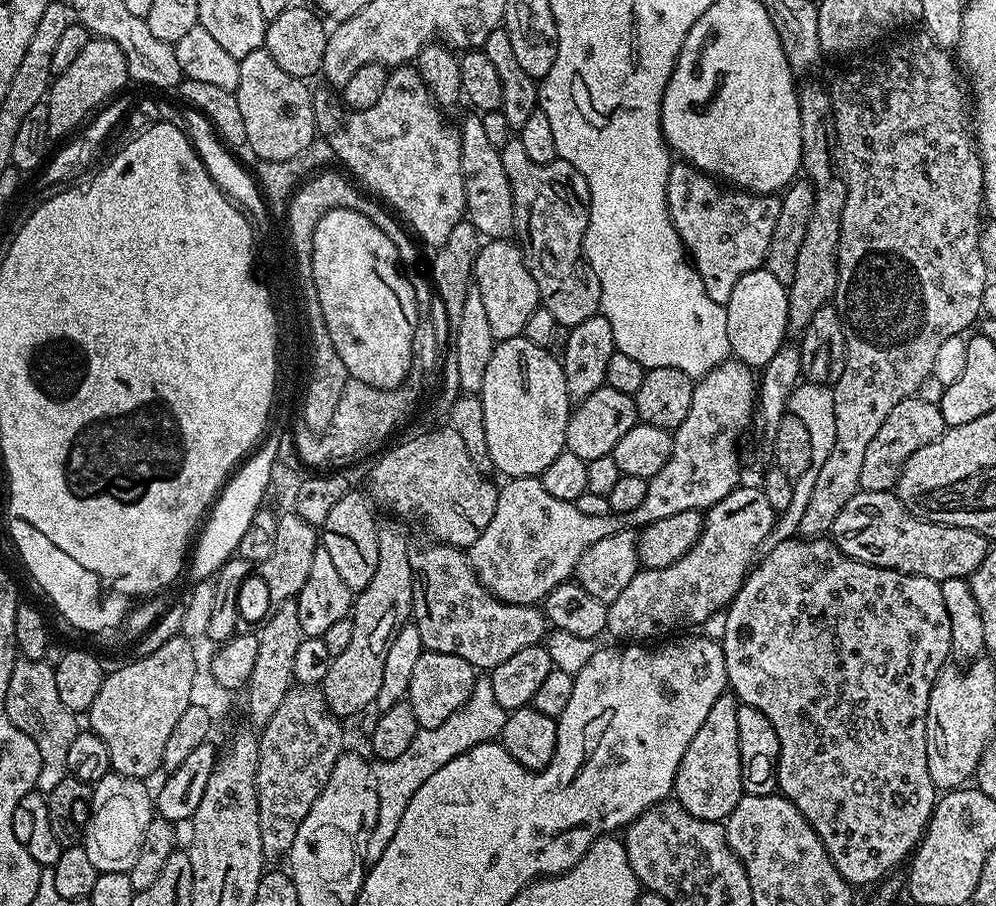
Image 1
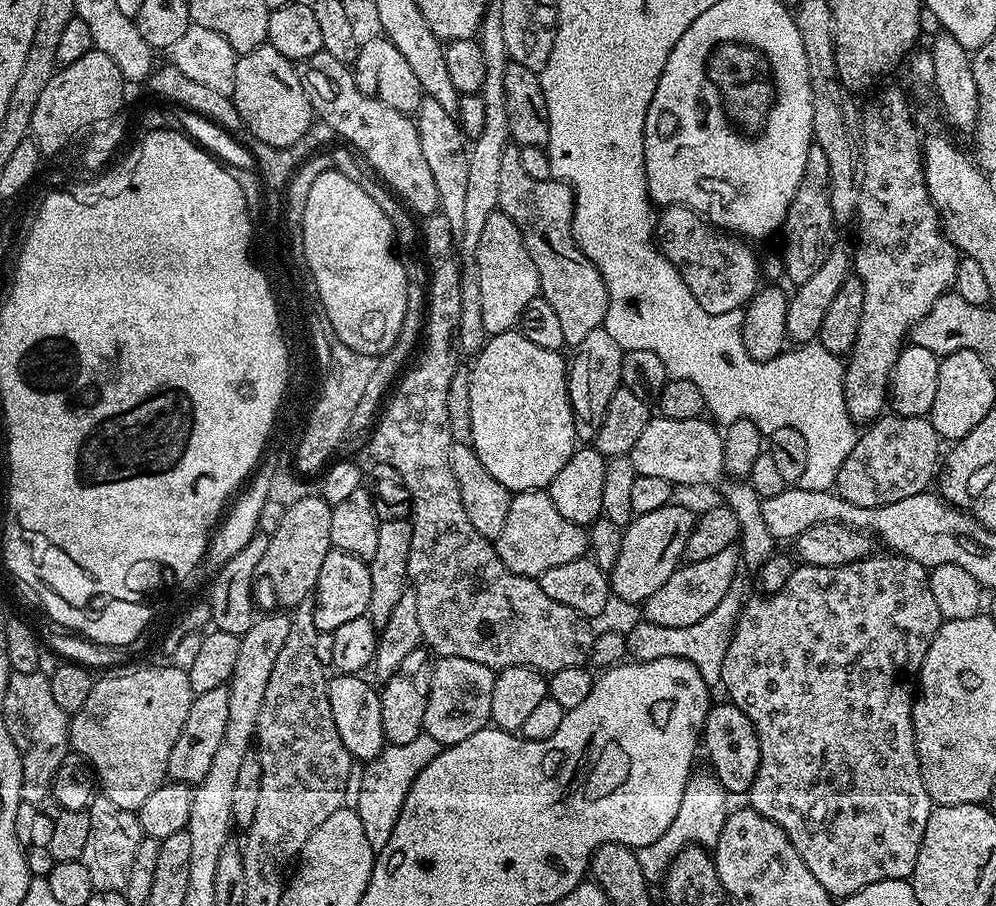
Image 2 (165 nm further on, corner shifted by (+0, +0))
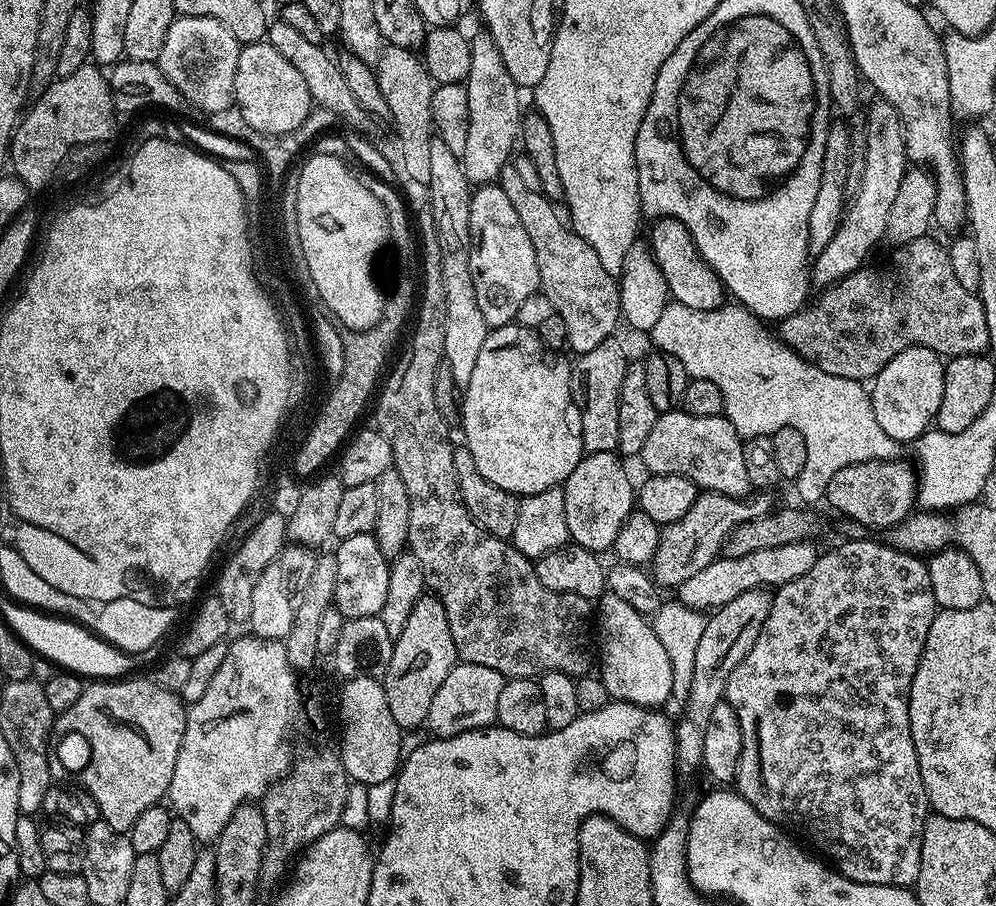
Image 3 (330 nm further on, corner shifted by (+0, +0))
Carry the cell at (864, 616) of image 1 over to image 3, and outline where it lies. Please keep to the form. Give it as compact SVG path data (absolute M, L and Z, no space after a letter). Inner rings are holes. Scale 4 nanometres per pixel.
M845 539L844 544L837 548L829 552L821 551L814 566L810 566L802 578L794 578L794 582L786 582L781 588L775 589L770 614L758 634L758 642L754 642L754 646L750 646L750 654L746 654L746 658L734 666L734 674L730 674L724 691L727 704L734 714L738 714L738 726L742 726L742 754L738 758L734 788L771 824L781 825L788 830L797 828L806 839L812 840L813 846L821 848L825 852L823 855L829 861L832 859L831 863L846 878L863 884L911 889L922 866L922 834L924 823L930 815L930 805L918 766L918 754L914 750L908 695L922 658L922 650L926 646L926 634L930 634L930 622L934 622L938 607L931 588L928 565L919 555L902 552L888 542L879 544L876 540L868 539Z

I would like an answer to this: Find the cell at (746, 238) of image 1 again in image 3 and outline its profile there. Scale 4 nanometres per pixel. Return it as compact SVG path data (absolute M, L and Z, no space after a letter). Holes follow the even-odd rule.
M669 216L653 219L651 223L652 233L646 237L646 243L652 250L654 262L658 262L658 270L662 270L662 278L666 278L669 297L677 304L690 306L690 310L709 312L721 307L726 300L724 284L698 254L690 230Z

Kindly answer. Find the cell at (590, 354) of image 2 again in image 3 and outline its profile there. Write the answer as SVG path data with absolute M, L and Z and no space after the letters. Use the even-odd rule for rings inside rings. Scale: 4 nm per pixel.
M616 338L598 342L594 350L581 352L571 365L572 397L580 411L582 422L582 446L585 453L616 452L618 449L618 394L622 390L622 378L626 378L626 370L630 357L624 353L622 345Z

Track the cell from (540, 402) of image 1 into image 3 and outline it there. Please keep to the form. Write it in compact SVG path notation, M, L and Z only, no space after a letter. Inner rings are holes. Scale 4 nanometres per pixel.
M511 323L501 328L493 328L488 333L486 342L482 342L482 351L478 354L478 362L474 365L474 374L470 382L462 390L462 403L458 408L458 416L462 421L464 419L464 440L463 443L474 454L474 466L478 466L478 474L486 478L486 482L494 482L494 486L502 486L502 490L512 493L519 498L538 494L542 490L550 490L557 486L563 485L564 479L578 466L580 457L585 455L582 446L582 422L580 421L580 411L572 397L572 370L569 361L564 361L560 354L545 348L544 343L521 324Z

